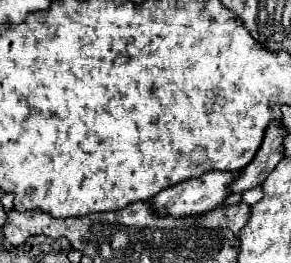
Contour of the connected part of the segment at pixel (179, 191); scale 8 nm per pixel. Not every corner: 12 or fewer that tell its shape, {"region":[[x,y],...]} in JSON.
{"region":[[213,169],[159,191],[157,213],[211,211],[229,197],[235,173]]}

